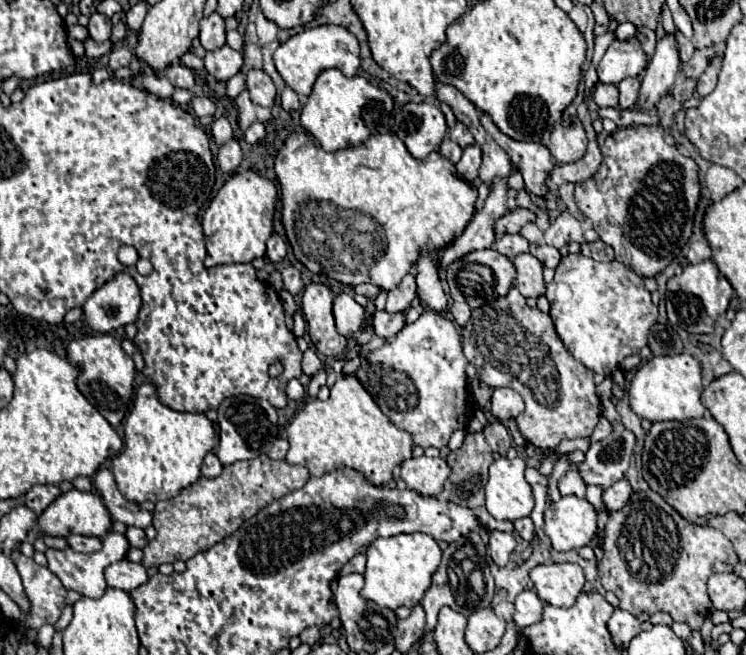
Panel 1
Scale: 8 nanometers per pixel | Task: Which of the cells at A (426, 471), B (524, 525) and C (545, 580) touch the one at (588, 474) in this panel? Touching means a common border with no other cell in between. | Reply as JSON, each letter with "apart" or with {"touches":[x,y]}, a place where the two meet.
{"A":"apart","B":"apart","C":"apart"}

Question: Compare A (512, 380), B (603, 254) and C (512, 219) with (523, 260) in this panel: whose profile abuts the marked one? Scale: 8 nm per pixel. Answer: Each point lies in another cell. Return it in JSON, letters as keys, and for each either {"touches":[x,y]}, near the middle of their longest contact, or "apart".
{"A":{"touches":[519,290]},"B":"apart","C":"apart"}

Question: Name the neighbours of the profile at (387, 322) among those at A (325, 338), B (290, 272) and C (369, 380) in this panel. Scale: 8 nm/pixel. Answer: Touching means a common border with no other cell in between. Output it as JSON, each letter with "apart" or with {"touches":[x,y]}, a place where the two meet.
{"A":"apart","B":"apart","C":{"touches":[397,332]}}

